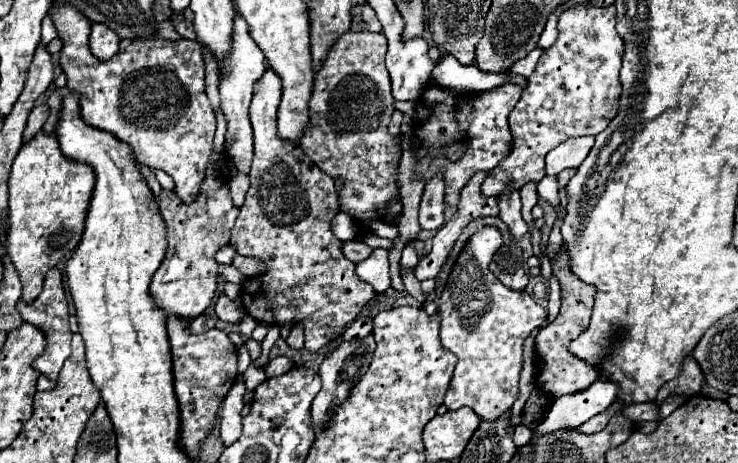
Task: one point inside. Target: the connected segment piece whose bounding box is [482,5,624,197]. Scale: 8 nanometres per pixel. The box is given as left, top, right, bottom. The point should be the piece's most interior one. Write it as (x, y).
(574, 90)

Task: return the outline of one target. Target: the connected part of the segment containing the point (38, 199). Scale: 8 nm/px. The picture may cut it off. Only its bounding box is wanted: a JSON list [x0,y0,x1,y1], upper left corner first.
[6,133,94,303]

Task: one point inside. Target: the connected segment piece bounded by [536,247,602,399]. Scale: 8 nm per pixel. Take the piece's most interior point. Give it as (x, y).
(559, 373)

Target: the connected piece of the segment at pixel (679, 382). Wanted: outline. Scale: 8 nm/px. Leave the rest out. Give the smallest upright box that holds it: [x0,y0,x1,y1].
[654,355,704,405]

